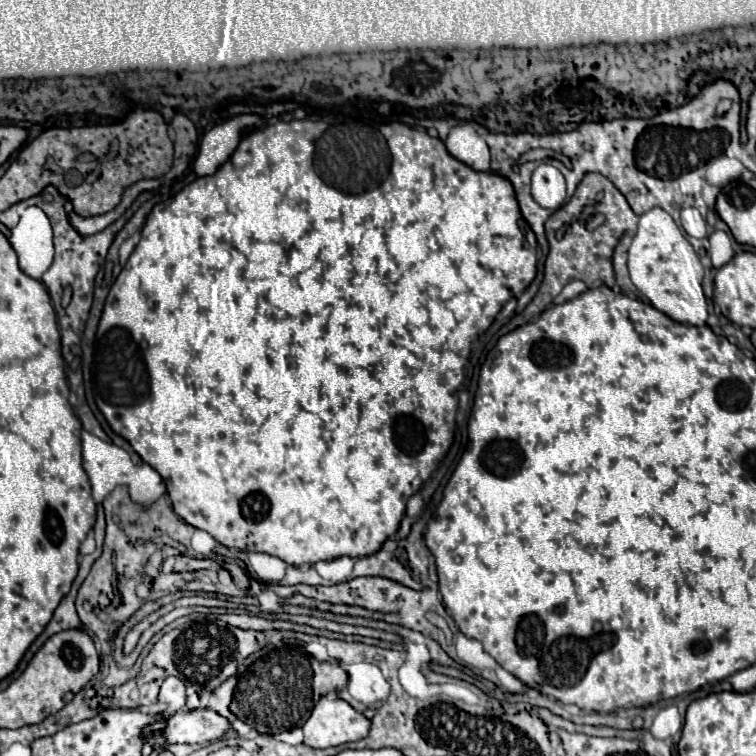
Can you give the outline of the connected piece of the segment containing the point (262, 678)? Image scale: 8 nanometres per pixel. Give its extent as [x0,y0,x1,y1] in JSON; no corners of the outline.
[230,645,348,733]

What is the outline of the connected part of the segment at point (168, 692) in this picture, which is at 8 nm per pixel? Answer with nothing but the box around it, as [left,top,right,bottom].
[160,677,186,715]

